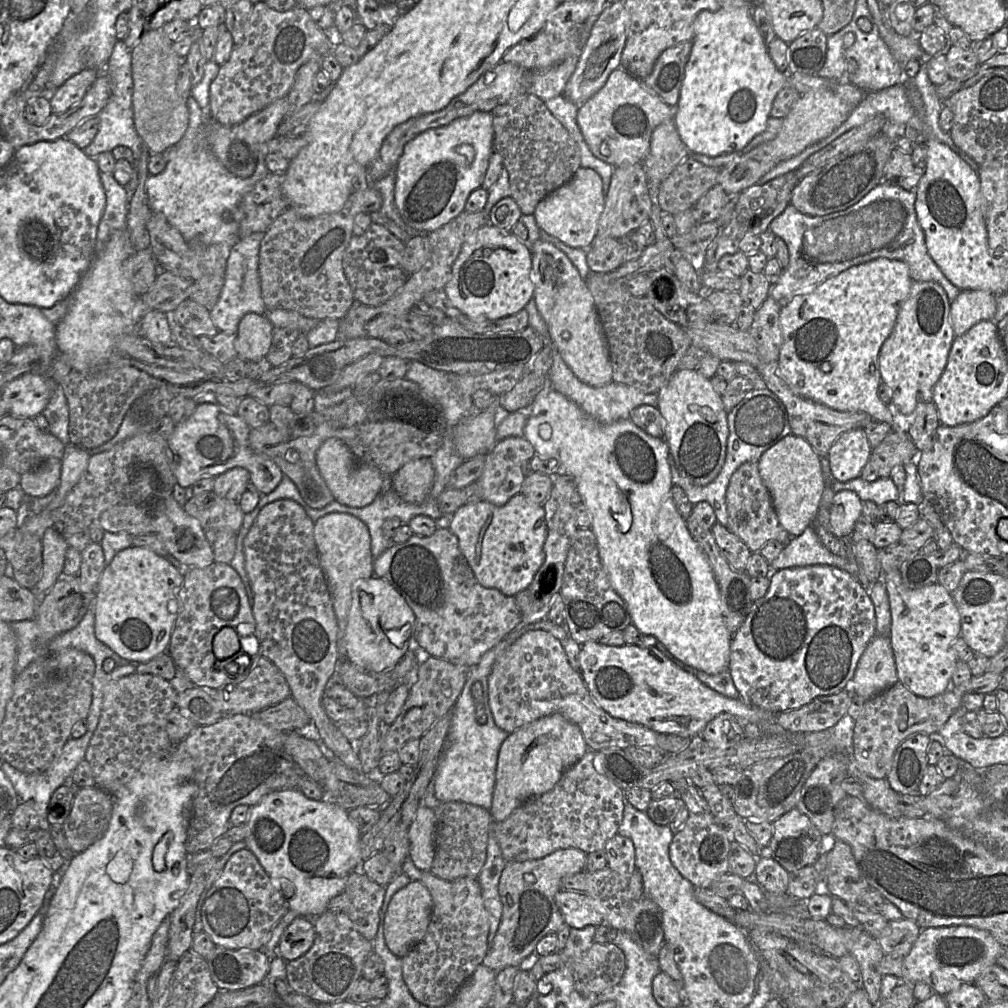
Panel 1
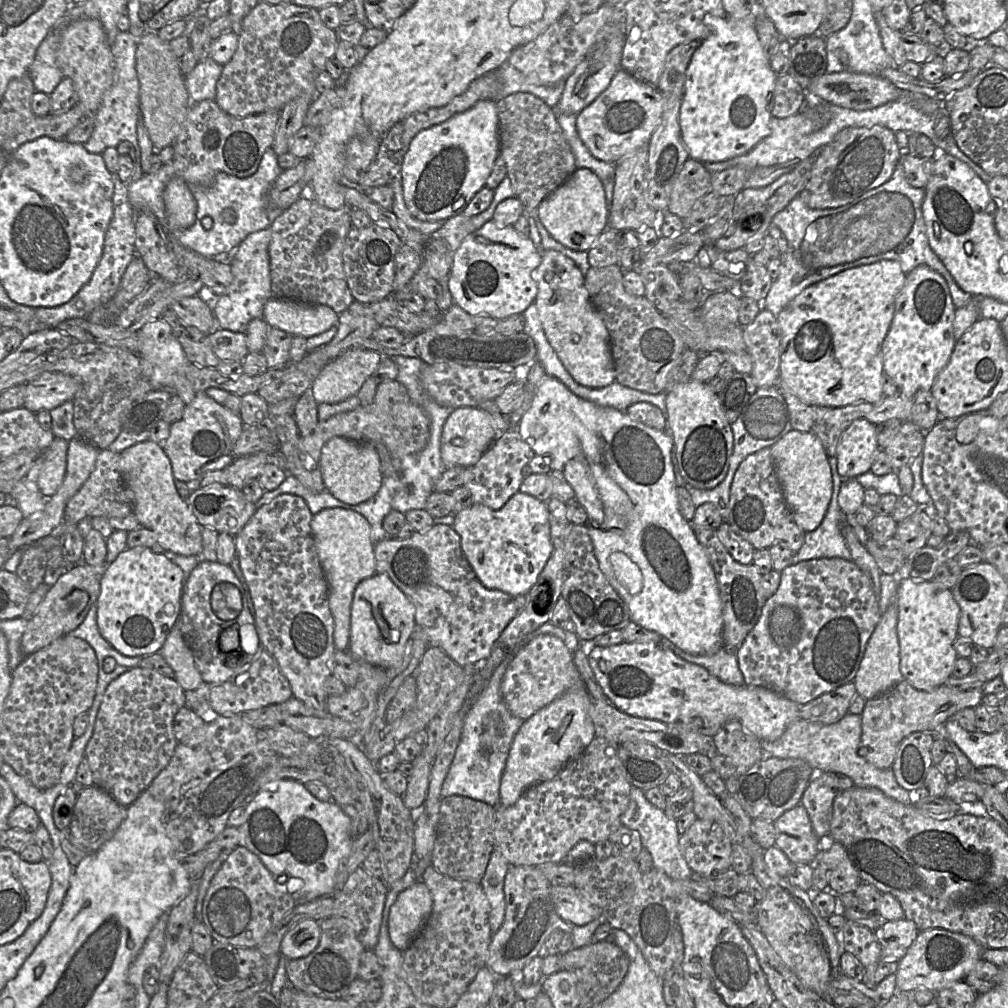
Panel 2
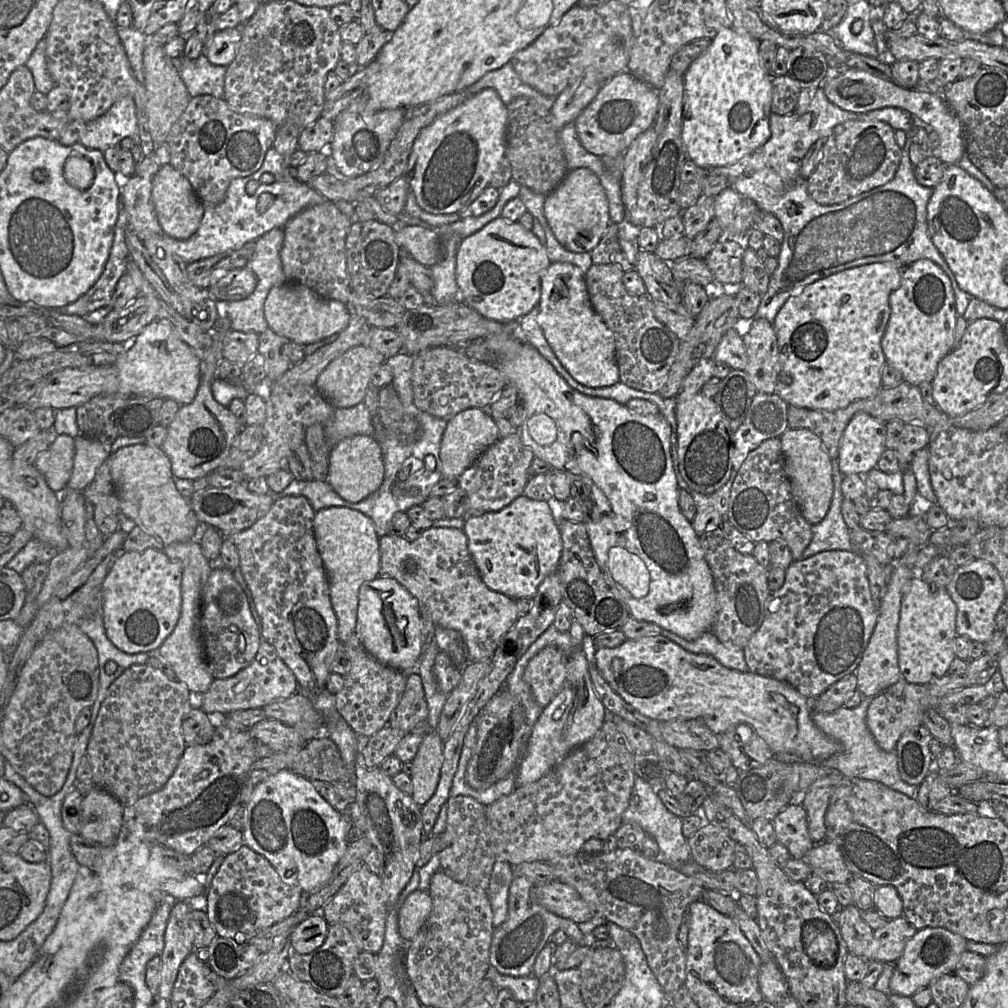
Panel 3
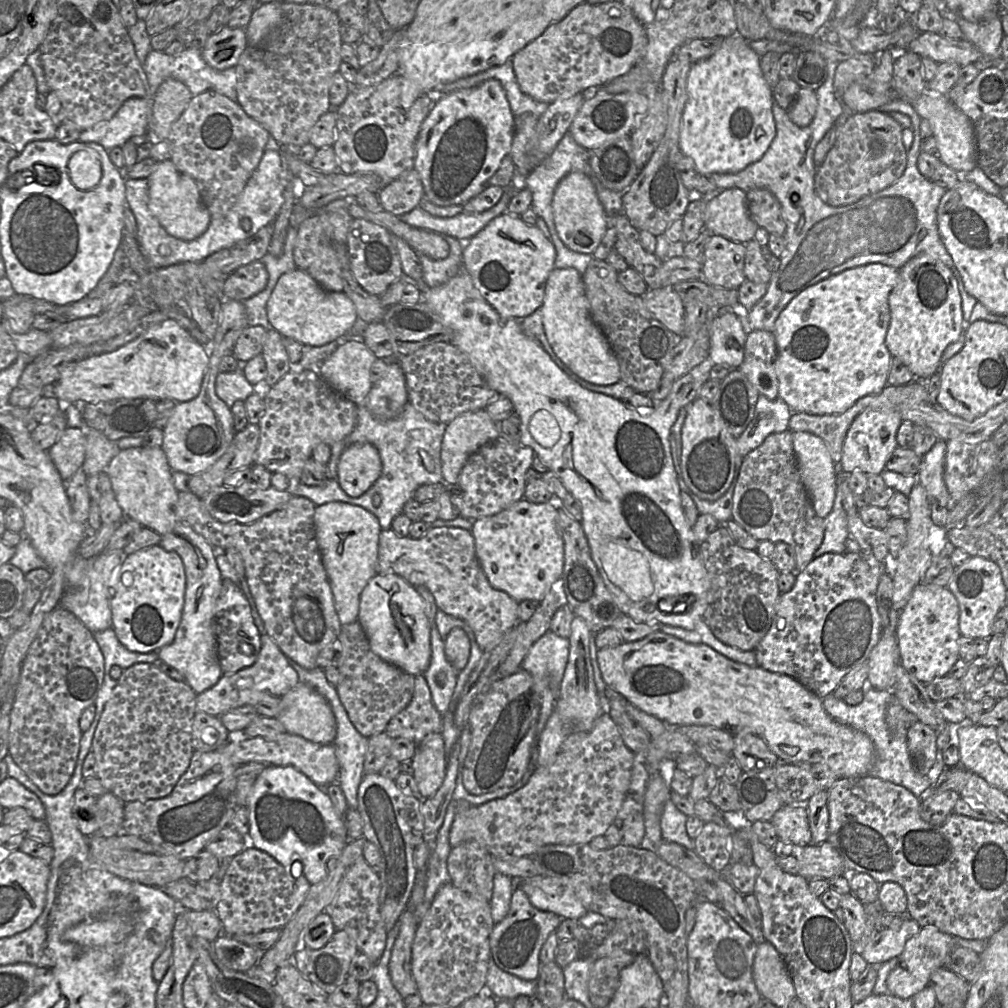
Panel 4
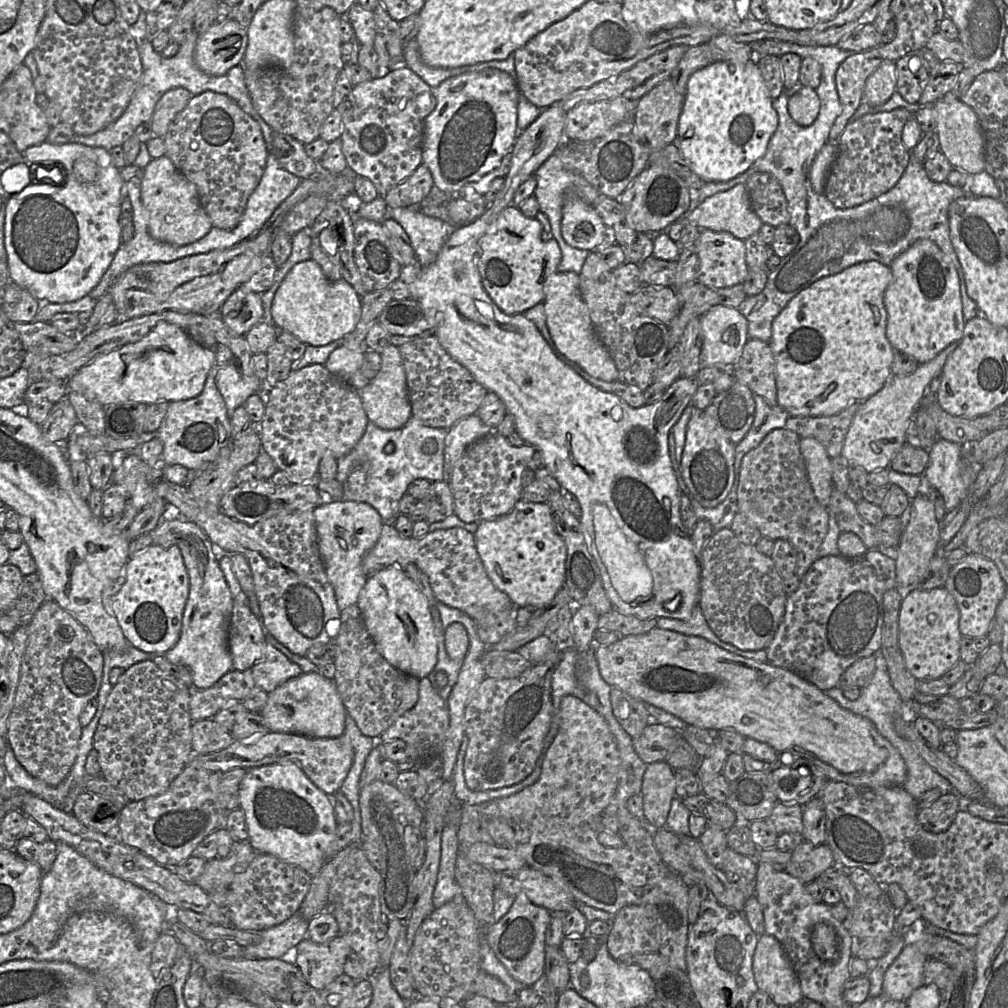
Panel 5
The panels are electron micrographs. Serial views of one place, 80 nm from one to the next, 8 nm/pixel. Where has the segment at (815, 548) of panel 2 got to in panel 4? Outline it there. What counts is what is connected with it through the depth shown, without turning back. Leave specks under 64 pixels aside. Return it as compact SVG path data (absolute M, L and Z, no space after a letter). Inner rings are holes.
M836 495L833 508L824 518L824 538L815 552L815 557L825 553L841 554L846 552L846 540L849 537L847 513L843 509L841 495Z

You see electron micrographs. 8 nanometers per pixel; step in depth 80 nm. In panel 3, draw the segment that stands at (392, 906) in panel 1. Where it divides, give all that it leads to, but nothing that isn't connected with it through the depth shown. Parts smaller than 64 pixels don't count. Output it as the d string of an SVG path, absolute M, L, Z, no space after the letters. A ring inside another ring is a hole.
M417 889L405 899L398 914L398 930L405 942L411 942L428 919L433 901L428 891Z

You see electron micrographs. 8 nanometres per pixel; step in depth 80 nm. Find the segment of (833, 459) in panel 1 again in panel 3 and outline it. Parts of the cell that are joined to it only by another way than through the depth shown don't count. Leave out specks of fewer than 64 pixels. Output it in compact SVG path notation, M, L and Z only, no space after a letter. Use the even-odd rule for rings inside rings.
M859 412L842 434L838 465L843 475L866 475L876 468L885 447L885 422Z

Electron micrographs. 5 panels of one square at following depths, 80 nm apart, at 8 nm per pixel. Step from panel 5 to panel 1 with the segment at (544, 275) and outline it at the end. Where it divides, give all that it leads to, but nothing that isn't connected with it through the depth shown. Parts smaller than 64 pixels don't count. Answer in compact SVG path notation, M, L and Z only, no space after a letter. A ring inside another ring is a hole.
M489 223L476 230L462 245L452 265L451 277L443 290L460 312L472 319L500 319L521 311L534 298L534 284L530 278L532 254L528 242L520 241L511 231L503 231Z

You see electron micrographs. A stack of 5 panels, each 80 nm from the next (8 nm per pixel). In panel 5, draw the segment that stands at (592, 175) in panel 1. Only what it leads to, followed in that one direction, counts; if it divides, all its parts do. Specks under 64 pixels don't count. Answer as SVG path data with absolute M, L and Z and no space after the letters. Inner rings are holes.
M568 191L562 206L561 234L574 248L594 251L604 239L605 224L593 205Z

